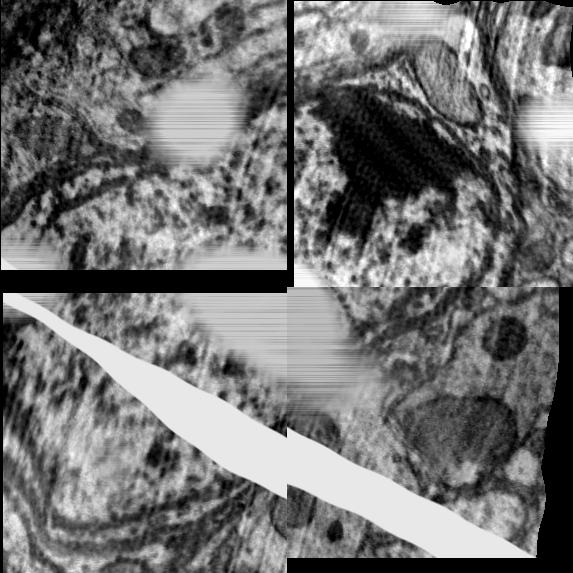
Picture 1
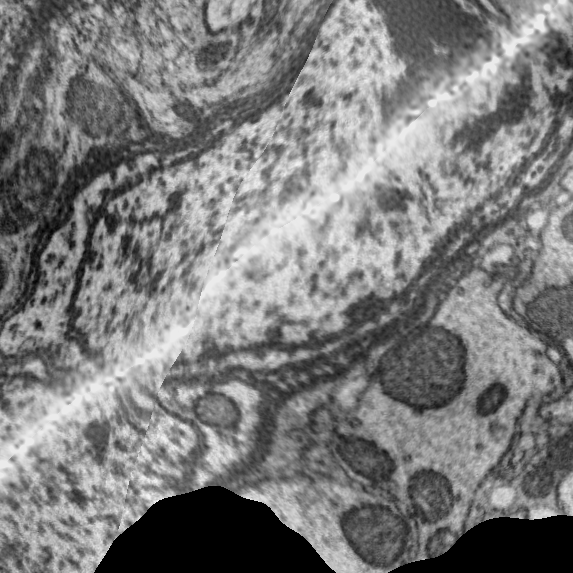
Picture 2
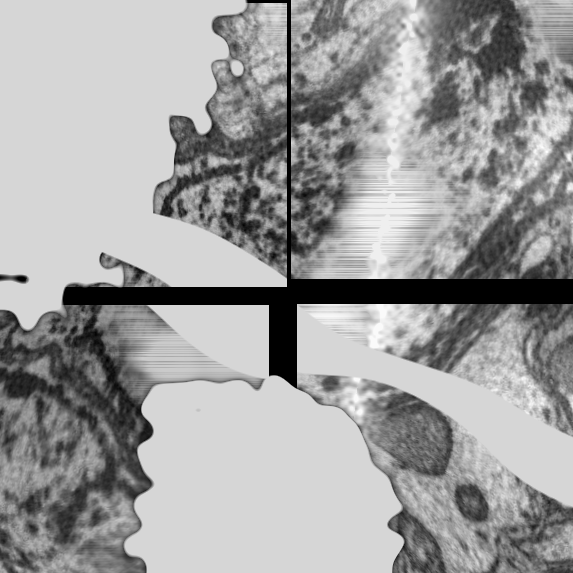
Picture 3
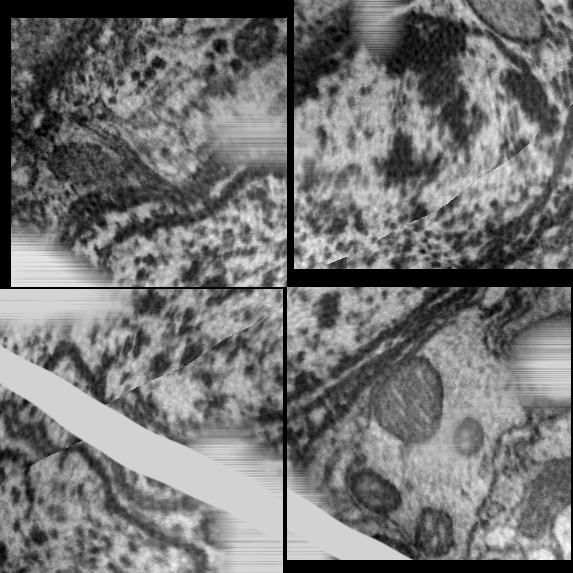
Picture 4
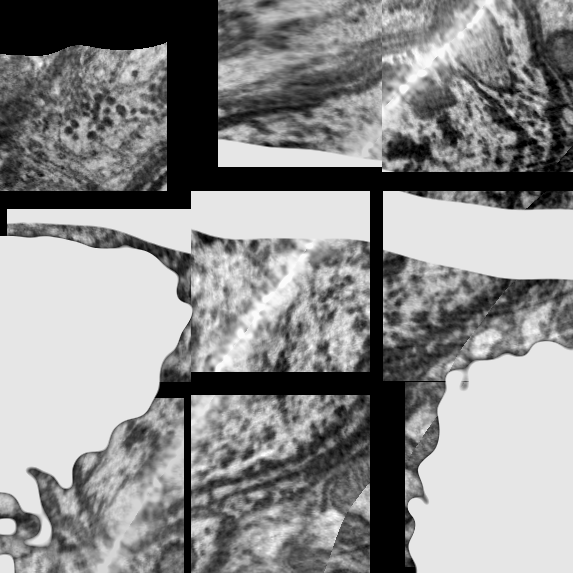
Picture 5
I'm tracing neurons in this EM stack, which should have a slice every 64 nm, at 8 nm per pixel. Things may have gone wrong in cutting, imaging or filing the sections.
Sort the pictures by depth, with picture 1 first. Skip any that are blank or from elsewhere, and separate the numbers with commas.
1, 2, 3, 4, 5

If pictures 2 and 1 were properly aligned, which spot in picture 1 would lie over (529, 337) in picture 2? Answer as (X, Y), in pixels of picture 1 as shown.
(399, 441)

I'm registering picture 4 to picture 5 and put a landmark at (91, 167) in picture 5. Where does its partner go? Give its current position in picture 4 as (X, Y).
(136, 138)

